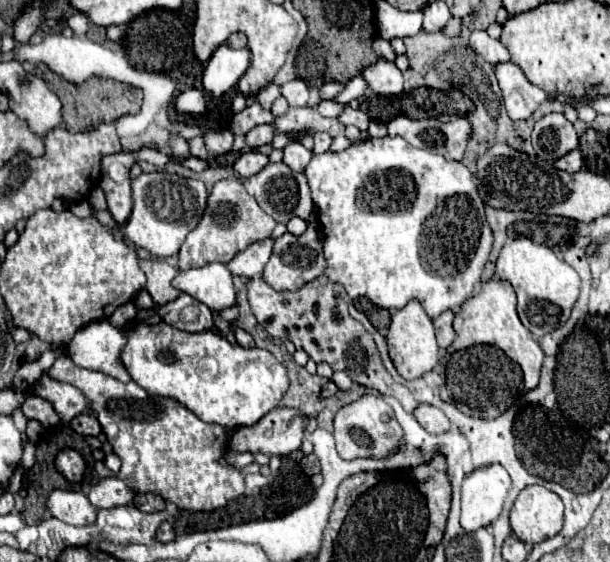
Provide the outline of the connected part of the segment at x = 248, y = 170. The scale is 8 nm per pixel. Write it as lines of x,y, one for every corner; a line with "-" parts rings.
246,152
246,154
242,154
242,156
234,162
232,168
234,168
242,178
248,178
248,176
260,172
266,164
268,164
268,156
258,154
258,152

